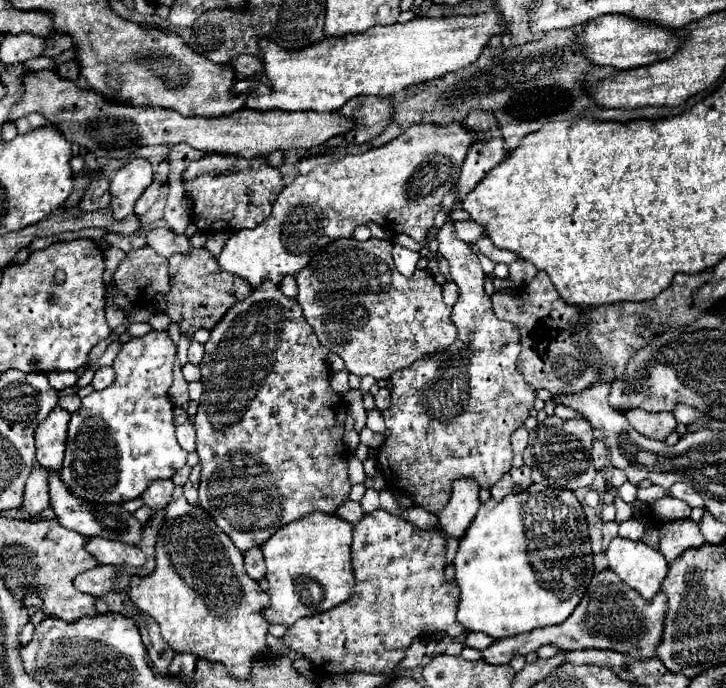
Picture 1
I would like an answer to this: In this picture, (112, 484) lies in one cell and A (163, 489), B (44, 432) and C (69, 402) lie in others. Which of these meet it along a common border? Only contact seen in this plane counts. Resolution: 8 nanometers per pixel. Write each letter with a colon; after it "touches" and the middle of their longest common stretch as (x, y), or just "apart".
A: touches (152, 482)
B: touches (65, 443)
C: touches (78, 408)

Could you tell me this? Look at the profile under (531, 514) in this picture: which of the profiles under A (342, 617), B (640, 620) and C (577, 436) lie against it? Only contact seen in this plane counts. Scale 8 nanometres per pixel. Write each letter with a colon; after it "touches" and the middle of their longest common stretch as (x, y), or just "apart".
A: touches (457, 605)
B: touches (550, 625)
C: touches (553, 488)

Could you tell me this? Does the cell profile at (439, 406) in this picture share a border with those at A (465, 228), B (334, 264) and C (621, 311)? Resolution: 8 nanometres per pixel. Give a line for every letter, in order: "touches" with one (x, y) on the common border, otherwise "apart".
A: touches (460, 238)
B: touches (434, 352)
C: touches (520, 352)

